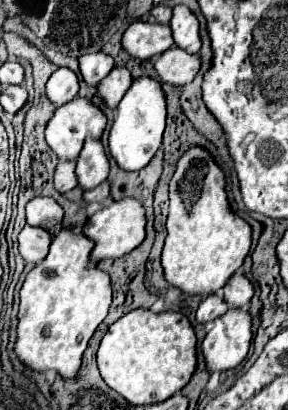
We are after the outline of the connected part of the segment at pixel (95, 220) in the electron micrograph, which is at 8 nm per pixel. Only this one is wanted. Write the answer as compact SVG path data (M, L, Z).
M124 198L124 200L116 200L110 202L108 206L102 206L98 212L94 212L86 226L84 226L84 234L88 238L94 240L94 250L90 254L92 262L100 262L104 258L120 258L128 252L132 252L134 248L138 248L142 244L142 240L146 238L146 214L144 214L144 206L134 200L134 198Z

